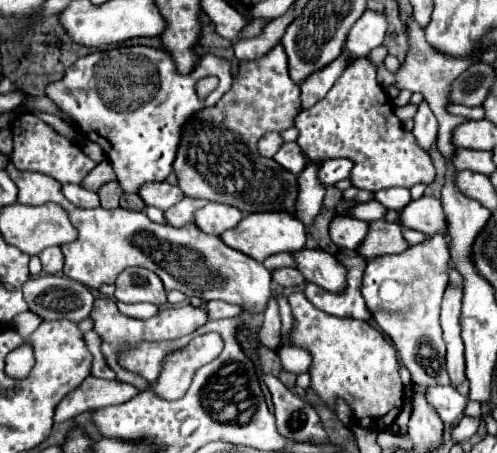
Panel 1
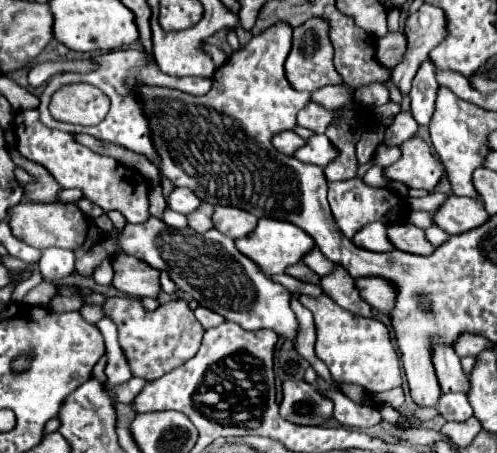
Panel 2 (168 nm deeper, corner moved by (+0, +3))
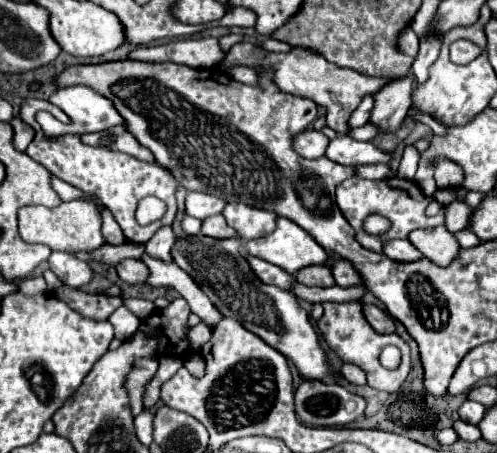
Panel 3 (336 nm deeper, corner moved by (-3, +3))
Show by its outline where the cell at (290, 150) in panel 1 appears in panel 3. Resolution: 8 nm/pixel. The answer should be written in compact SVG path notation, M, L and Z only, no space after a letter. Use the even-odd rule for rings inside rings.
M346 134L336 136L330 142L326 156L344 166L360 166L360 164L376 164L376 162L390 164L392 160L392 152L378 148L372 142L358 142Z

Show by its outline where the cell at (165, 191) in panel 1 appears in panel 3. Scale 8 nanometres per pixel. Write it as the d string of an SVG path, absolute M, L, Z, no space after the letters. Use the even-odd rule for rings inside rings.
M188 192L186 196L186 214L206 220L214 214L222 214L226 208L226 200L220 196L204 194L204 192Z

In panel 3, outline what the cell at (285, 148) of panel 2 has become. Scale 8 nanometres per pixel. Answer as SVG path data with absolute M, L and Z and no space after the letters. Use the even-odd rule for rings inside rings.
M306 130L294 138L294 150L304 158L320 158L326 154L328 138L322 132Z

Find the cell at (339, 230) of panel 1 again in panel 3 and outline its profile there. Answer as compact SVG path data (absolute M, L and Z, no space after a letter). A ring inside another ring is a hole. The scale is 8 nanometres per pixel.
M390 240L384 248L384 254L396 262L414 262L420 260L422 252L418 252L410 240Z

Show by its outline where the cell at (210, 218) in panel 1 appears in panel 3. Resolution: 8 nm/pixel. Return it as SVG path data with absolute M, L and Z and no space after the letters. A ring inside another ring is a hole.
M228 204L224 218L244 240L252 240L274 232L278 214L248 204Z

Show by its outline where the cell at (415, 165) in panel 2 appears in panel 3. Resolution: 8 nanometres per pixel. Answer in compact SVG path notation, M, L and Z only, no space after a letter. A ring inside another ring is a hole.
M440 158L436 162L436 174L434 174L438 188L450 188L450 186L462 186L462 168L458 164Z

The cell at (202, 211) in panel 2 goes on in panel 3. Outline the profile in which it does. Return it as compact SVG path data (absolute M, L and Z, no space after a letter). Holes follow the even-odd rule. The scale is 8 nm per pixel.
M214 216L210 220L204 220L202 224L202 234L216 238L216 240L224 240L224 238L240 238L238 232L234 228L230 228L224 220L224 216Z

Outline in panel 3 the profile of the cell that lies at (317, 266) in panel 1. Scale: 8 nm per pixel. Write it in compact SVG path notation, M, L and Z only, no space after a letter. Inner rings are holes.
M364 304L364 316L368 318L370 326L372 326L376 332L380 332L380 334L392 334L392 332L396 332L396 326L394 326L392 316L384 314L384 310L380 310L378 306Z

